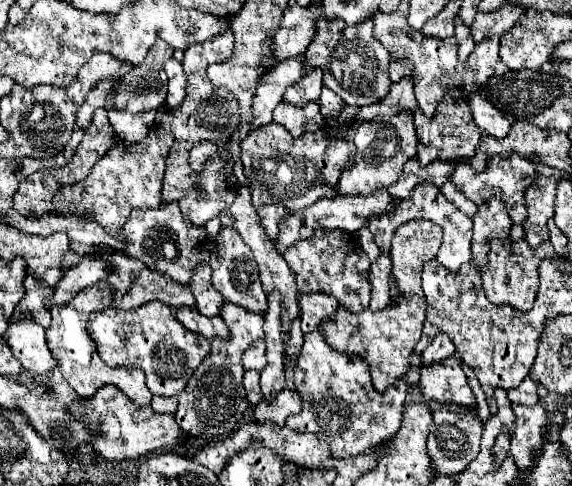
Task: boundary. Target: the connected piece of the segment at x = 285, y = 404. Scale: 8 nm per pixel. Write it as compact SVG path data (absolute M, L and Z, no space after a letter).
M283 389L283 393L279 393L279 397L275 397L271 405L267 405L267 401L261 401L259 405L255 405L255 419L257 423L273 421L275 425L283 427L287 417L297 415L299 411L301 411L299 393L293 389Z

